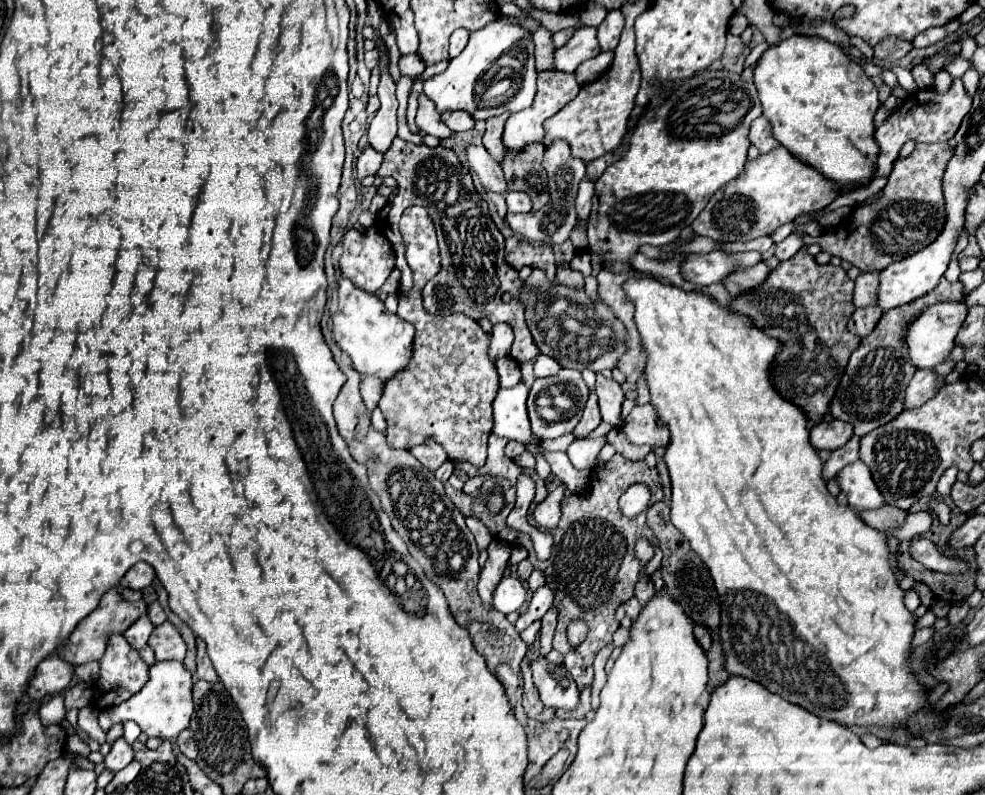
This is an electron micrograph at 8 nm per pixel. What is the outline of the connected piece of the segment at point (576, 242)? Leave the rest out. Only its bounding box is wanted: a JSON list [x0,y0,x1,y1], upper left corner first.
[569,226,587,250]

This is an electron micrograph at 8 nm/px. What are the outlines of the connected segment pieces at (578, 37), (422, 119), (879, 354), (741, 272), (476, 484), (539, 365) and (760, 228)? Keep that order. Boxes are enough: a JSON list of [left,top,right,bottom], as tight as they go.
[[555,26,601,72],[417,96,453,140],[829,278,963,436],[723,261,771,296],[463,476,485,496],[535,354,561,378],[691,146,839,242]]

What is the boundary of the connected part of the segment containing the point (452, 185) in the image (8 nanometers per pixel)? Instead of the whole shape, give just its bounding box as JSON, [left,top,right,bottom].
[375,138,539,362]

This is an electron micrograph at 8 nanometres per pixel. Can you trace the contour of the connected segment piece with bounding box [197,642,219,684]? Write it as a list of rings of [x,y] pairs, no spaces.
[[[197,642],[197,678],[201,680],[207,680],[211,684],[217,684],[219,682],[219,676],[207,656],[207,650],[205,650],[205,644]]]

